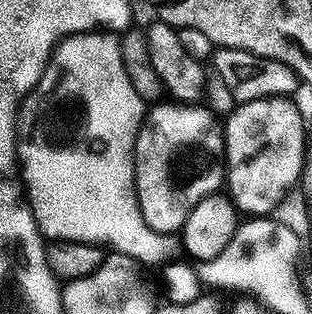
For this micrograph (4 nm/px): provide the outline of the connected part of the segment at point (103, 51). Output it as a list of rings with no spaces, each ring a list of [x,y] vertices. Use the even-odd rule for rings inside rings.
[[[113,33],[72,34],[54,47],[40,80],[18,108],[20,177],[38,229],[47,239],[111,246],[113,253],[133,258],[146,268],[162,268],[179,257],[180,242],[174,234],[148,228],[134,187],[134,145],[147,113],[148,103],[132,88],[132,80],[124,72],[120,41]]]

